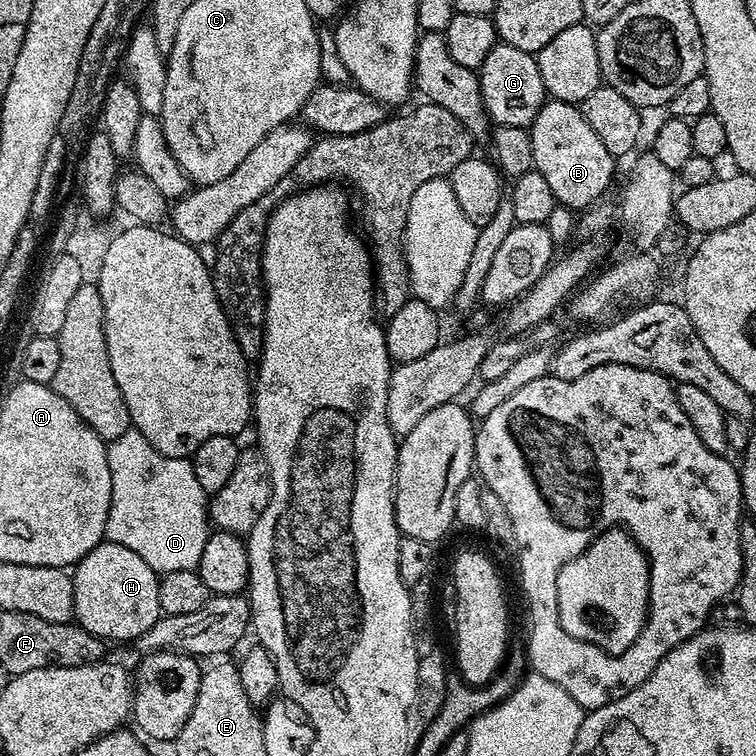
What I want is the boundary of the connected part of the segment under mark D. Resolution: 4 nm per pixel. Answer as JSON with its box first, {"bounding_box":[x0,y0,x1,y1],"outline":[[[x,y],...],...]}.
{"bounding_box":[106,430,210,574],"outline":[[[135,430],[122,434],[122,438],[114,438],[107,449],[112,501],[106,518],[106,539],[118,546],[126,546],[126,550],[134,550],[134,554],[138,554],[138,558],[142,558],[142,562],[157,574],[199,569],[202,546],[210,535],[210,496],[198,483],[191,459],[167,456],[154,450],[154,446],[150,446],[150,442]]]}

